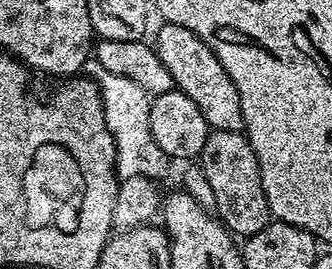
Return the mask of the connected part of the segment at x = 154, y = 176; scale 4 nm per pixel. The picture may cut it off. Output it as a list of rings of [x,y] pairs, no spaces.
[[[89,58],[83,64],[83,72],[92,79],[98,86],[102,94],[103,108],[105,110],[106,125],[109,126],[110,133],[113,134],[115,146],[115,171],[121,180],[133,177],[149,177],[150,180],[159,182],[165,177],[170,168],[173,167],[169,156],[164,154],[157,142],[153,140],[153,134],[149,125],[149,110],[151,109],[152,97],[137,85],[137,82],[130,81],[129,78],[118,77],[105,70],[105,66],[97,62],[94,58]]]

